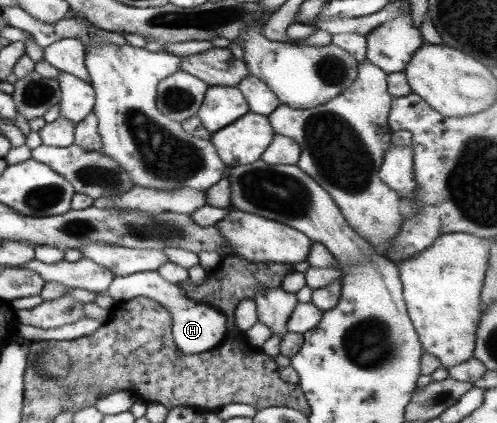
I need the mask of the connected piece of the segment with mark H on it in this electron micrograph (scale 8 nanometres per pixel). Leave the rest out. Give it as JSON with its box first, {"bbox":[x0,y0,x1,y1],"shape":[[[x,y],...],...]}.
{"bbox":[106,271,225,356],"shape":[[[142,271],[128,276],[114,277],[106,294],[116,302],[136,297],[146,297],[159,302],[168,309],[171,316],[171,338],[182,356],[207,352],[225,337],[225,318],[216,309],[194,302],[183,294],[176,284],[164,280],[156,271]]]}

